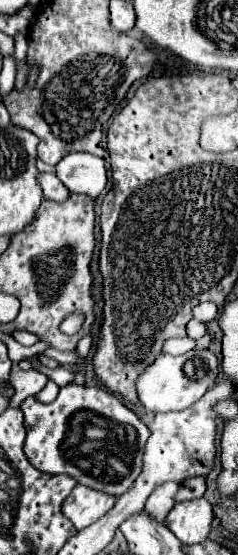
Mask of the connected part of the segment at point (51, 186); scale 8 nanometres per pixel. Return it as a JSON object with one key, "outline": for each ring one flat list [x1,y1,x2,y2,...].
{"outline":[[40,174,38,180,40,180,46,200,66,202,66,198,70,198,70,190,66,190,66,186,62,186,62,182,58,182,56,174]]}

